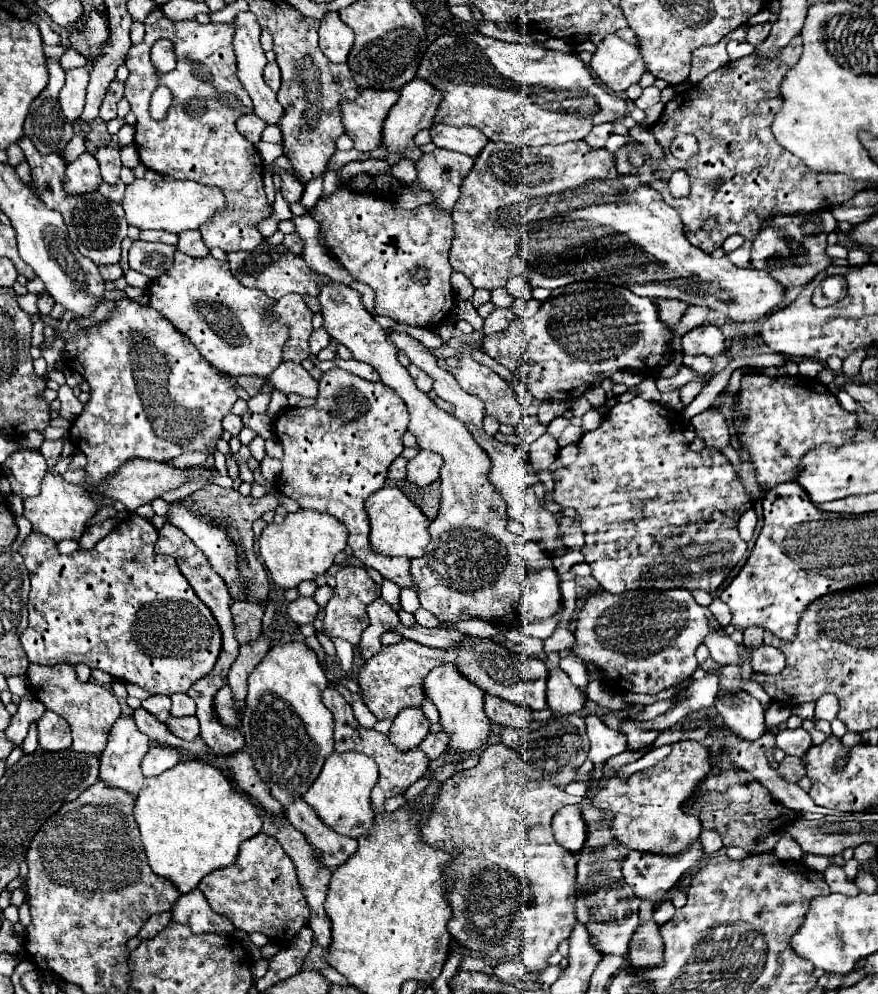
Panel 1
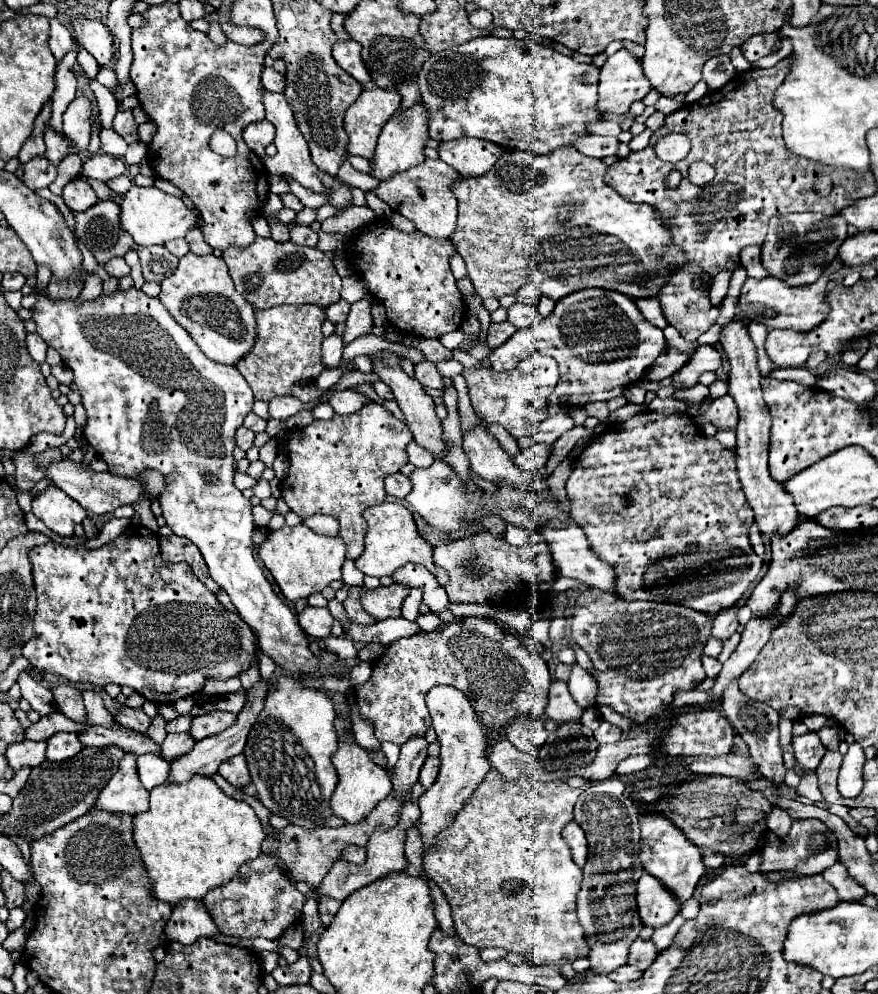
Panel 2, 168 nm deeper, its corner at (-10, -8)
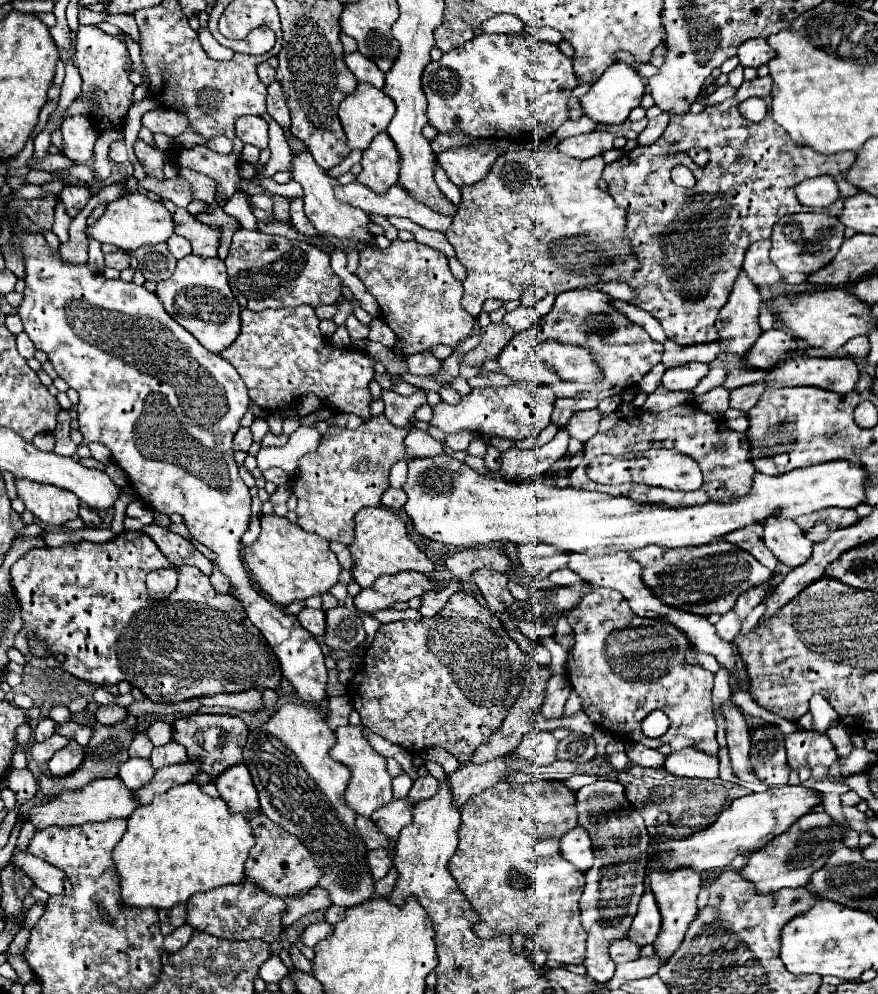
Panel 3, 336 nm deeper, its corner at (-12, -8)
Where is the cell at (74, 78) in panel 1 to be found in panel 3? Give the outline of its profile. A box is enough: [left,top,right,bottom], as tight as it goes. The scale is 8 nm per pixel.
[61,116,97,164]

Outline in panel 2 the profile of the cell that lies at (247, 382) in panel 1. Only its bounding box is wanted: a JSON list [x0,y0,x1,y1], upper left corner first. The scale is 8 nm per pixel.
[237,306,325,402]

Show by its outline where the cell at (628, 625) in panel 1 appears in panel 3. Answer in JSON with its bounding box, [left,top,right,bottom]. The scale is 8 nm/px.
[567,587,719,756]

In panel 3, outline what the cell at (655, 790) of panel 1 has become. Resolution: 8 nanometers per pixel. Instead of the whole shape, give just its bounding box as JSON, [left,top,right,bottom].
[649,868,701,962]

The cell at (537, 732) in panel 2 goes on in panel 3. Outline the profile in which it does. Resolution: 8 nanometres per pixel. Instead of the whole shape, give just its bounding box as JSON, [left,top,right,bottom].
[515,730,557,766]

